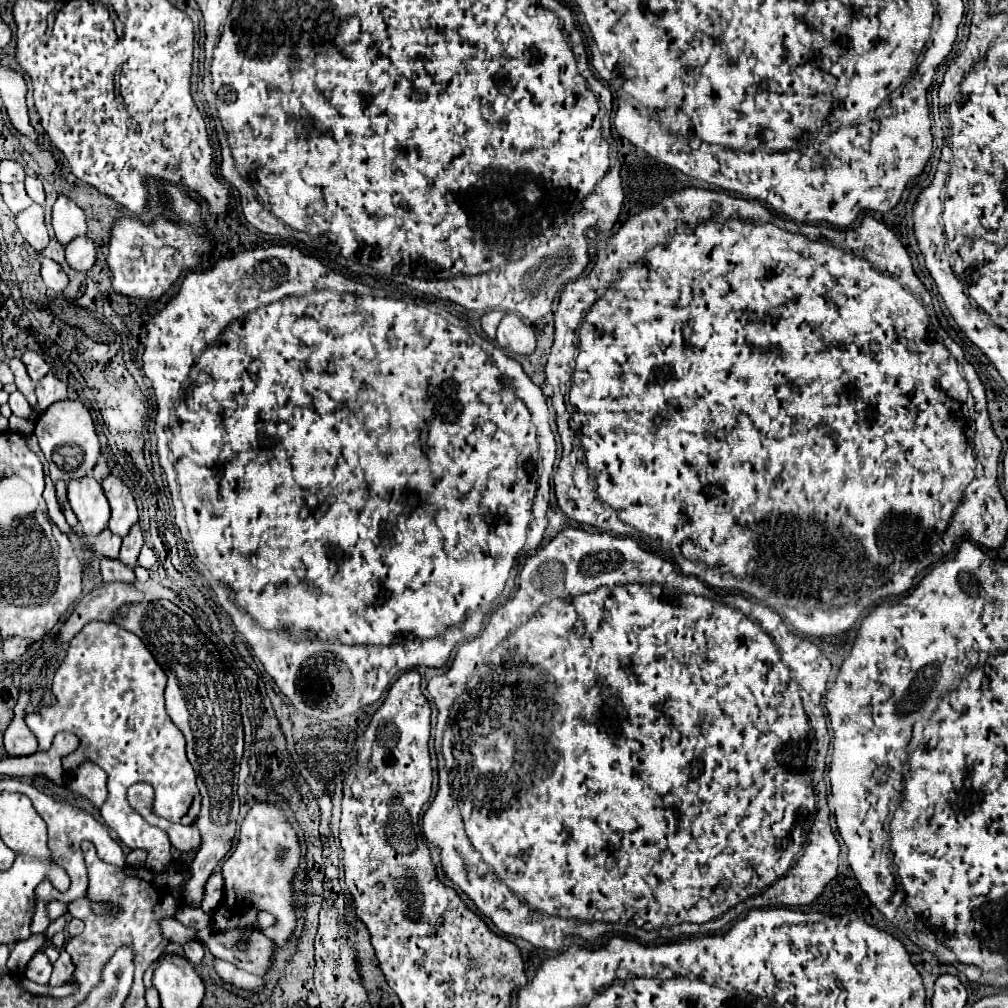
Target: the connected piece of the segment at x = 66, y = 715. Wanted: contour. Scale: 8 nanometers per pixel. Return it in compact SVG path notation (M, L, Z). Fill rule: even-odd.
M94 620L88 622L70 640L66 658L54 674L52 692L58 700L56 706L39 708L37 712L27 714L25 718L27 726L38 740L40 751L47 751L52 746L52 740L58 732L72 732L80 738L80 746L62 758L66 774L71 775L76 766L84 760L96 762L108 774L108 800L102 806L102 818L108 826L112 826L112 830L128 848L140 848L148 852L148 868L154 872L164 872L171 864L172 847L168 835L160 828L146 824L146 820L130 808L126 800L126 790L137 782L152 784L156 790L154 814L170 822L182 822L182 818L190 812L193 805L197 805L199 810L201 804L192 764L188 764L188 758L184 756L184 736L180 736L180 730L172 724L164 708L164 688L166 674L142 640L138 640L132 632L120 628L118 624Z

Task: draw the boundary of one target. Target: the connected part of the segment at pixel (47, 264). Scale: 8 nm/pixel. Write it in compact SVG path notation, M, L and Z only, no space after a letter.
M44 258L40 272L42 272L42 278L44 278L46 286L52 288L52 290L62 292L62 290L68 286L68 276L66 276L66 272L60 268L58 262Z

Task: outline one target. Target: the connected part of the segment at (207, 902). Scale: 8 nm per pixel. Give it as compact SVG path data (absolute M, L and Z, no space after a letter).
M215 873L204 884L203 911L213 913L224 898L223 876Z

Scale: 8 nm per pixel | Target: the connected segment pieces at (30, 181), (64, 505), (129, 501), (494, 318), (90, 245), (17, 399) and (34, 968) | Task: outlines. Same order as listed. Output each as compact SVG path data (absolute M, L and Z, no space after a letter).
M26 178L24 180L24 184L26 184L26 192L28 192L28 196L36 202L36 204L44 204L44 188L42 188L42 182L38 180L38 178Z
M58 480L58 482L56 482L56 496L58 496L60 508L62 508L62 512L64 512L66 520L68 520L68 524L70 524L72 528L76 528L76 526L78 526L78 520L76 520L76 516L74 516L74 512L72 512L72 508L70 508L70 504L68 504L68 498L66 498L66 484L64 484L62 480Z
M112 474L102 480L102 488L104 488L104 494L112 508L108 528L114 534L124 536L128 532L128 528L138 522L138 508L136 508L134 496L132 496L130 488Z
M492 310L492 312L488 312L488 314L482 316L482 330L486 332L486 336L488 336L492 342L494 342L494 338L496 338L496 328L498 328L502 316L504 316L504 314L502 314L500 310Z
M78 236L66 244L66 262L76 272L88 272L96 262L96 246L88 236Z
M18 390L10 394L8 404L10 404L10 408L12 408L12 414L14 414L14 416L20 416L20 418L30 418L32 408L30 408L28 400L26 400L26 398L24 398Z
M38 950L38 952L32 956L32 960L28 962L28 966L26 966L26 970L24 970L24 976L26 976L28 980L36 982L36 984L48 984L50 972L52 972L52 964L50 964L48 956L46 956L42 950Z

